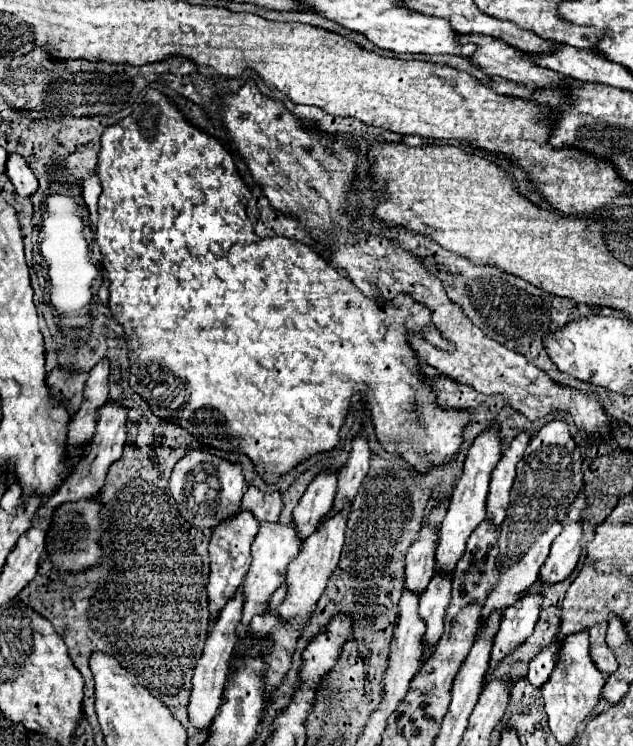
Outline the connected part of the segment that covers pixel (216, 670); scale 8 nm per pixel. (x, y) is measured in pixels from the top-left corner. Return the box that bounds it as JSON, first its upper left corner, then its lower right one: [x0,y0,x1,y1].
[188,590,244,730]

